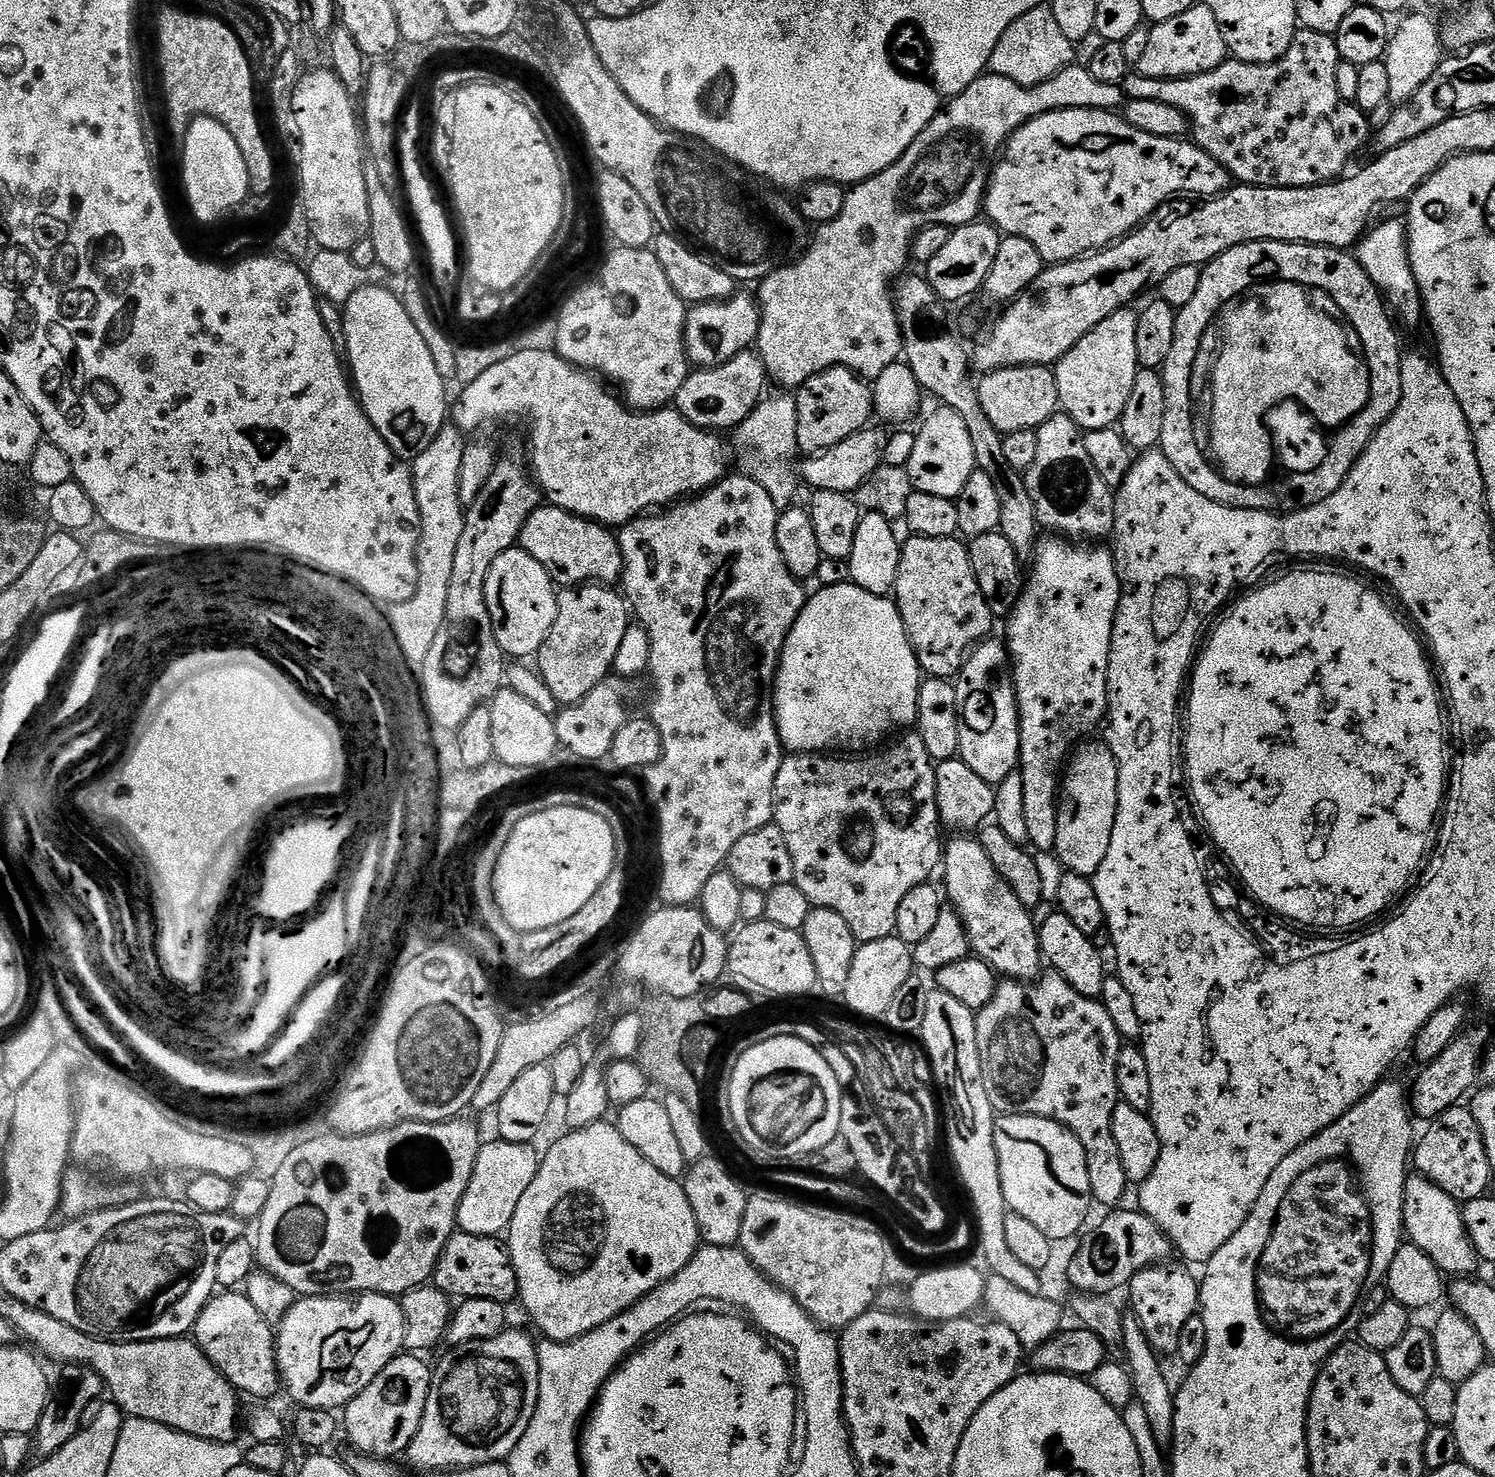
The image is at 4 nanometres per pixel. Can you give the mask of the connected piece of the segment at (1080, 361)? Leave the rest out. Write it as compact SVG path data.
M1131 307L1119 308L1106 322L1098 322L1086 338L1082 338L1054 365L1060 408L1084 432L1102 430L1120 423L1122 410L1130 399L1134 378L1140 371L1138 362L1138 315Z

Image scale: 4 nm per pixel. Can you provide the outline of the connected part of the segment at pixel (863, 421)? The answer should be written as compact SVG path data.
M831 368L814 374L795 393L798 410L798 446L804 454L824 452L827 448L846 442L850 434L869 427L873 419L872 384L849 368Z

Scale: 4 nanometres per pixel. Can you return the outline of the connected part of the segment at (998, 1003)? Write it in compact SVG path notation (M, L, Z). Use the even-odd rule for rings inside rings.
M1048 970L1039 977L1038 982L1005 979L1003 982L997 983L994 998L981 1012L975 1013L975 1017L978 1054L982 1062L982 1078L986 1086L986 1094L992 1103L992 1111L1006 1116L1041 1116L1047 1120L1058 1122L1064 1128L1069 1128L1086 1150L1093 1201L1097 1205L1105 1204L1105 1209L1115 1209L1119 1205L1116 1203L1130 1191L1130 1185L1126 1178L1126 1170L1122 1170L1122 1158L1118 1155L1118 1146L1114 1143L1114 1126L1112 1125L1114 1110L1117 1104L1121 1103L1116 1071L1118 1070L1118 1054L1122 1047L1122 1037L1118 1034L1118 1026L1114 1026L1114 1018L1110 1018L1110 1014L1106 1014L1106 1006L1100 1003L1099 999L1078 994L1078 990L1074 990L1074 986L1070 986L1070 982L1066 982L1066 978L1062 978L1057 972Z

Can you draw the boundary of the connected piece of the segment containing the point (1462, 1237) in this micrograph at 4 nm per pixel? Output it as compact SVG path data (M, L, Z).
M1409 1175L1404 1191L1404 1231L1407 1239L1418 1250L1430 1254L1434 1266L1452 1278L1468 1278L1478 1265L1476 1248L1464 1225L1461 1205L1446 1190L1434 1186L1425 1176Z

